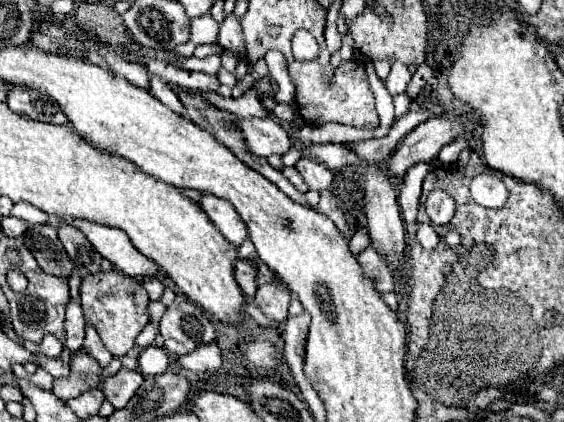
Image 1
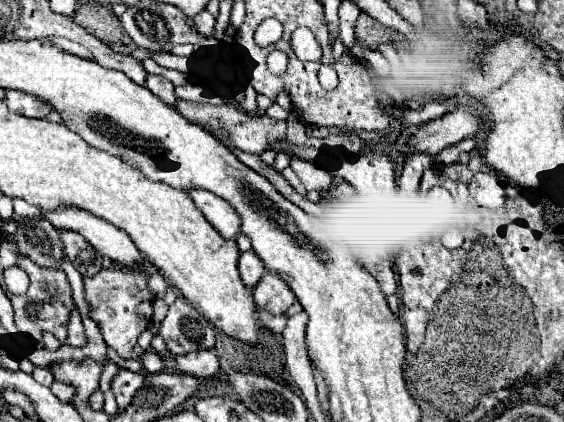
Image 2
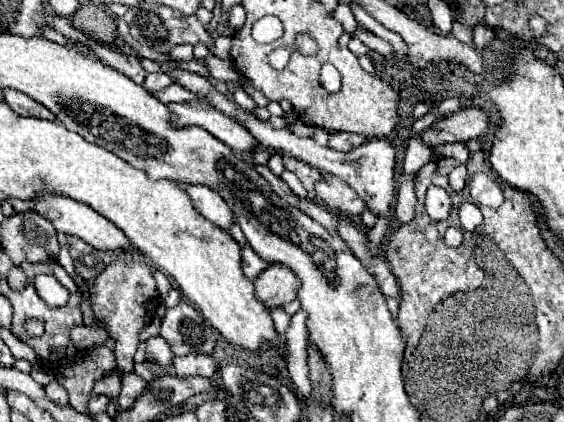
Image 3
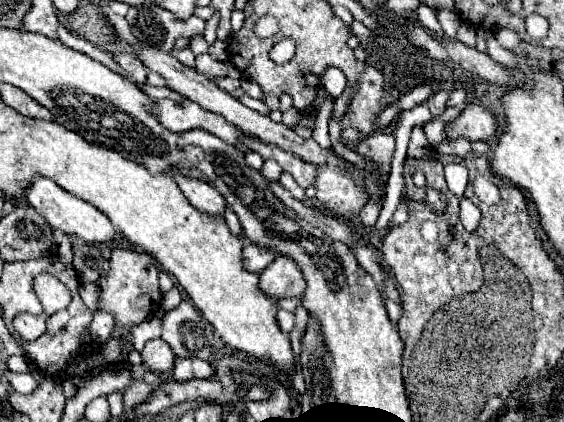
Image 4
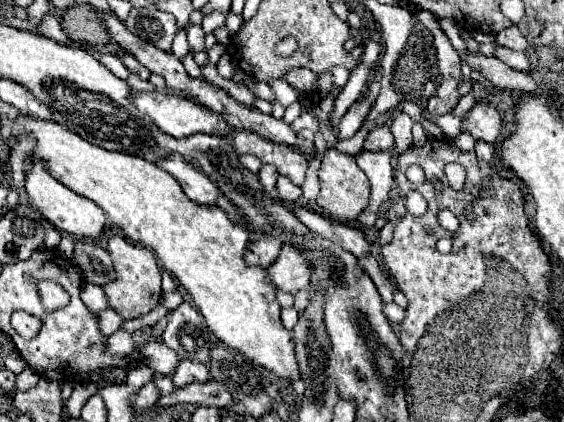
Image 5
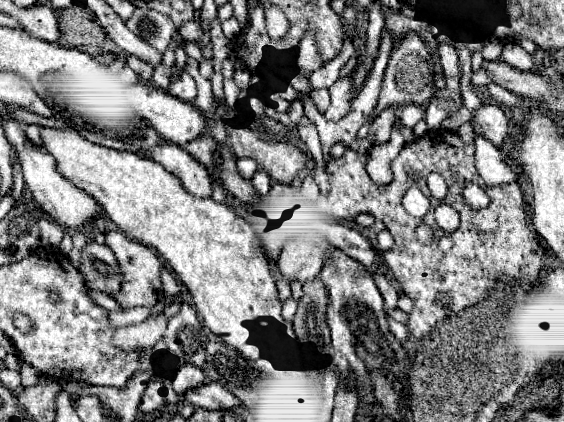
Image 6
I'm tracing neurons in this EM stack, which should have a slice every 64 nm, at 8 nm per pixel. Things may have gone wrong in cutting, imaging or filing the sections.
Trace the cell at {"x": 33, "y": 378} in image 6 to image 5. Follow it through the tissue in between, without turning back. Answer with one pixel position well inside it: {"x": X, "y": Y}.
{"x": 29, "y": 379}

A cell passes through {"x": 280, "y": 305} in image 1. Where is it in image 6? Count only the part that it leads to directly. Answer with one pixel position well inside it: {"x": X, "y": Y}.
{"x": 302, "y": 258}

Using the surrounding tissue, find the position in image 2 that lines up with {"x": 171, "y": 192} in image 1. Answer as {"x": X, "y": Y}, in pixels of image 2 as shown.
{"x": 171, "y": 192}

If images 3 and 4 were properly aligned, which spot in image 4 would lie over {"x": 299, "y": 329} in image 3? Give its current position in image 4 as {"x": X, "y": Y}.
{"x": 299, "y": 329}

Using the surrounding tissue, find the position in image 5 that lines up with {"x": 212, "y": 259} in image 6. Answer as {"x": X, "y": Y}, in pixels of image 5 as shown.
{"x": 212, "y": 259}

